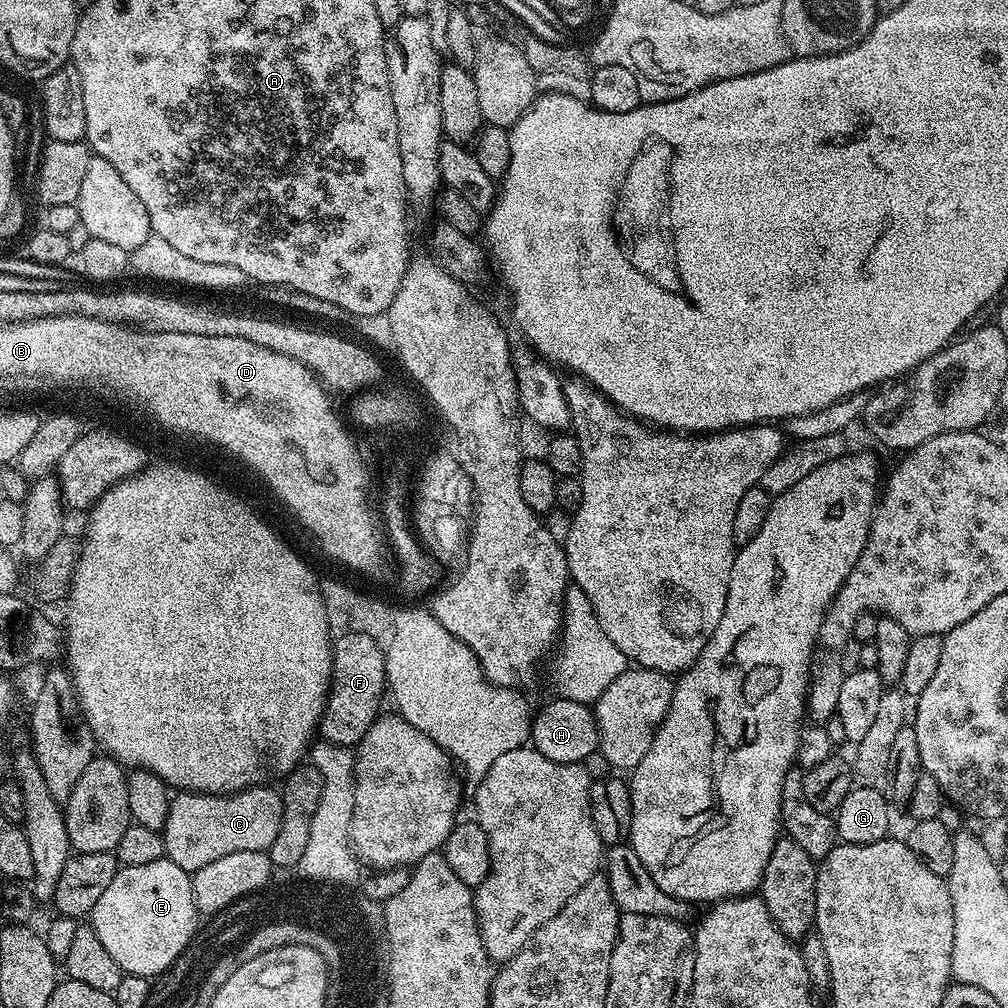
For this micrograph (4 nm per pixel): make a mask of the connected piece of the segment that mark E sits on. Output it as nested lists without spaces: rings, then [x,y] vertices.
[[[165,858],[146,866],[121,867],[90,913],[90,927],[124,973],[155,978],[172,967],[195,936],[196,912],[190,873]]]

